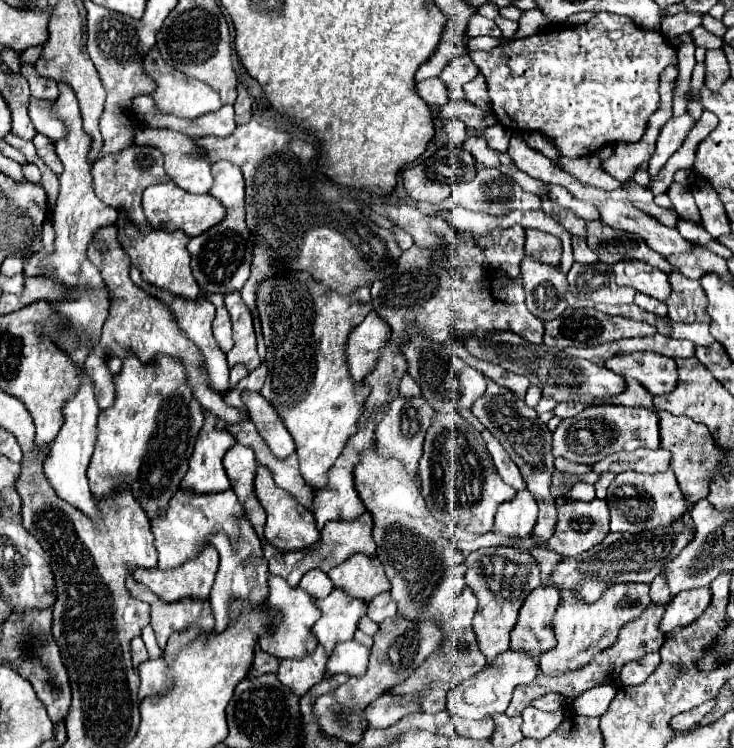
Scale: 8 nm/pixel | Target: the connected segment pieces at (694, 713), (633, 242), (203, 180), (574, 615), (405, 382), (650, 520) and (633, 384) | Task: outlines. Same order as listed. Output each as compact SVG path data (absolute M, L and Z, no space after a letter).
M708 700L706 704L702 704L702 706L698 706L698 708L692 708L692 710L688 710L688 712L676 714L676 716L670 720L670 728L676 730L676 732L688 732L688 730L692 730L692 728L704 718L704 714L708 714L714 706L716 706L716 702L714 702L714 700Z
M588 224L588 246L598 254L598 260L604 264L616 264L622 260L640 260L650 266L656 266L662 272L670 272L672 266L658 252L650 250L644 240L630 236L628 232L614 232L606 224Z
M138 128L138 132L134 136L135 144L156 146L162 154L164 154L164 168L166 174L170 176L170 180L174 184L178 184L182 190L192 192L192 194L206 194L212 186L212 172L210 172L210 164L206 160L202 160L198 156L198 148L194 146L190 136L184 136L180 132L172 132L172 130L152 130L152 128Z
M614 584L598 598L598 602L584 602L574 592L562 592L562 604L558 606L558 612L554 616L556 646L540 656L540 668L544 672L554 674L576 670L588 664L592 656L602 652L602 648L614 644L618 628L622 628L622 624L638 618L646 610L646 606L650 604L648 592L648 584Z
M406 374L406 376L402 378L402 384L400 384L400 394L402 394L402 396L410 396L410 398L420 396L420 388L418 388L418 384L410 378L410 374Z
M672 470L660 474L640 474L640 472L622 472L614 478L608 488L606 496L610 504L610 530L612 532L626 532L640 528L656 528L662 524L670 524L670 520L680 518L682 514L690 512L694 504L684 500L684 494L676 482Z
M624 378L624 392L618 394L618 396L612 396L610 404L624 404L624 406L642 406L642 404L646 404L646 408L654 408L652 394L646 392L638 384L638 380L634 380L634 378Z

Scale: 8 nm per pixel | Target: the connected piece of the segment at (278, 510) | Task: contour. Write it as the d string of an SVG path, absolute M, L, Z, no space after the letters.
M258 464L254 488L256 488L256 496L258 496L260 504L264 506L266 514L268 514L264 534L272 546L276 546L280 550L300 550L300 548L314 544L320 538L320 532L316 528L316 518L310 514L310 510L304 508L302 504L298 504L298 500L290 492L278 488L272 478L272 472L262 464Z

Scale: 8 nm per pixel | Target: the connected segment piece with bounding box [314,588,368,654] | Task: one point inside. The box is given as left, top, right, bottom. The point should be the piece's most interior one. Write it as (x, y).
(340, 613)

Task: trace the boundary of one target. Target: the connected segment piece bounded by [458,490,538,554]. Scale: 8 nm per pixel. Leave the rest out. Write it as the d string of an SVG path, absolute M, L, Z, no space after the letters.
M528 490L516 492L516 496L498 506L492 530L474 542L460 542L458 548L468 554L486 546L516 546L518 538L532 534L536 524L538 506Z

